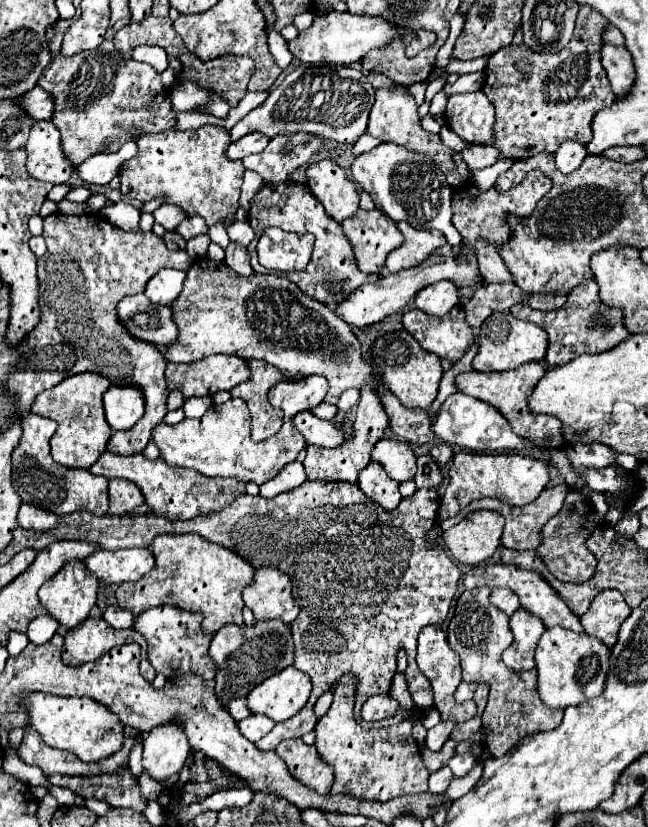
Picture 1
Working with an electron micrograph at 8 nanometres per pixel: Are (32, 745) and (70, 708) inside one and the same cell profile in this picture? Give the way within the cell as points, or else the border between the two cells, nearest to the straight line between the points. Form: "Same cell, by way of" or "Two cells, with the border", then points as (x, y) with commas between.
Two cells, with the border (27, 729), (40, 733), (42, 740), (47, 745), (74, 753), (74, 756), (86, 762), (97, 762), (120, 751), (126, 737), (126, 731)

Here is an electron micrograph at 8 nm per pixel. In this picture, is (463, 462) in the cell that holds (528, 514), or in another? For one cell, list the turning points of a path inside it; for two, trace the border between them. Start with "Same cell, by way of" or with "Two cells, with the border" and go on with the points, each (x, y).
Two cells, with the border (441, 522), (458, 515), (462, 509), (473, 501), (484, 498), (498, 499), (501, 503), (506, 503), (513, 507), (522, 507), (536, 501), (545, 488)

